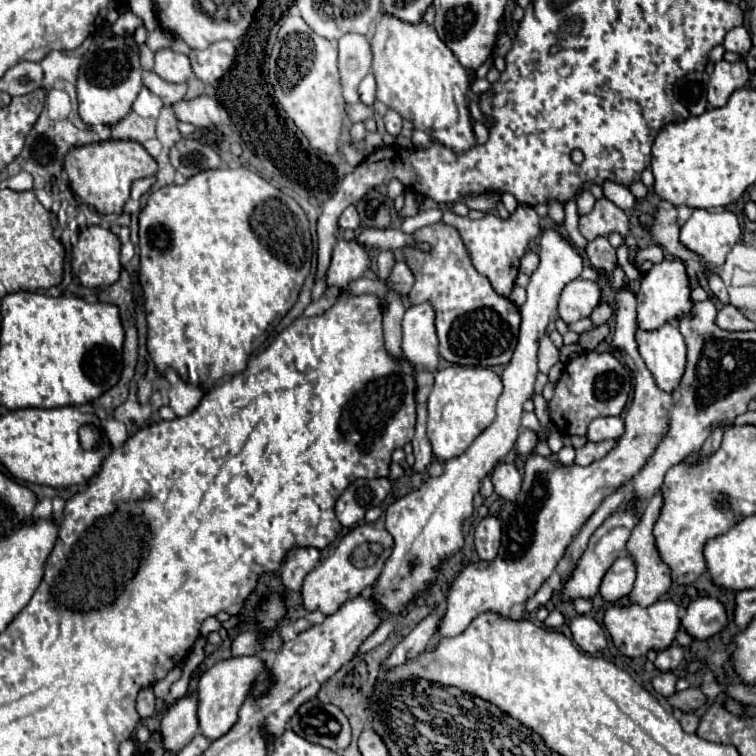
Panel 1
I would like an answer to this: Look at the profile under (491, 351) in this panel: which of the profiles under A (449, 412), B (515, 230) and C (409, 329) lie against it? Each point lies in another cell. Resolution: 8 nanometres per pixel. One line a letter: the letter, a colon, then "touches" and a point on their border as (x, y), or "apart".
A: touches (468, 366)
B: touches (471, 260)
C: touches (434, 323)

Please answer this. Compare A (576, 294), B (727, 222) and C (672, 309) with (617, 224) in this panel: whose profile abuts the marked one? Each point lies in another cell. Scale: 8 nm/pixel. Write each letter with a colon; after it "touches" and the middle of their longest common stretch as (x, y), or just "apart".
A: apart
B: apart
C: apart

